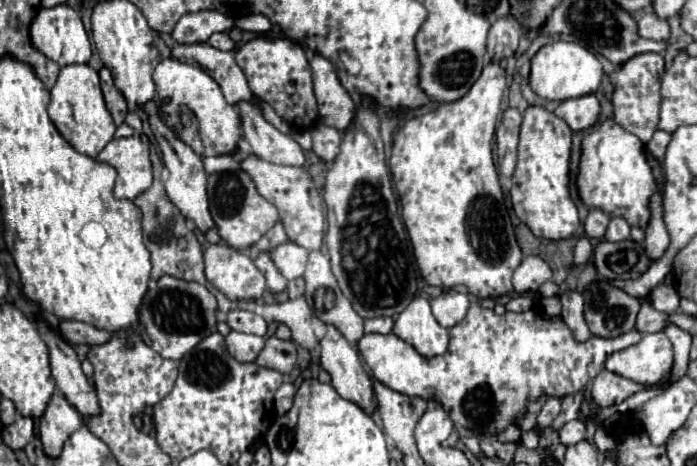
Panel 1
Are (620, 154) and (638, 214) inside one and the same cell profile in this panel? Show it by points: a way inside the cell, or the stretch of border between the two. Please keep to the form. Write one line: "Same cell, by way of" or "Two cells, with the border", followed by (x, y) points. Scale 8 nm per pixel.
Same cell, by way of (633, 182)

